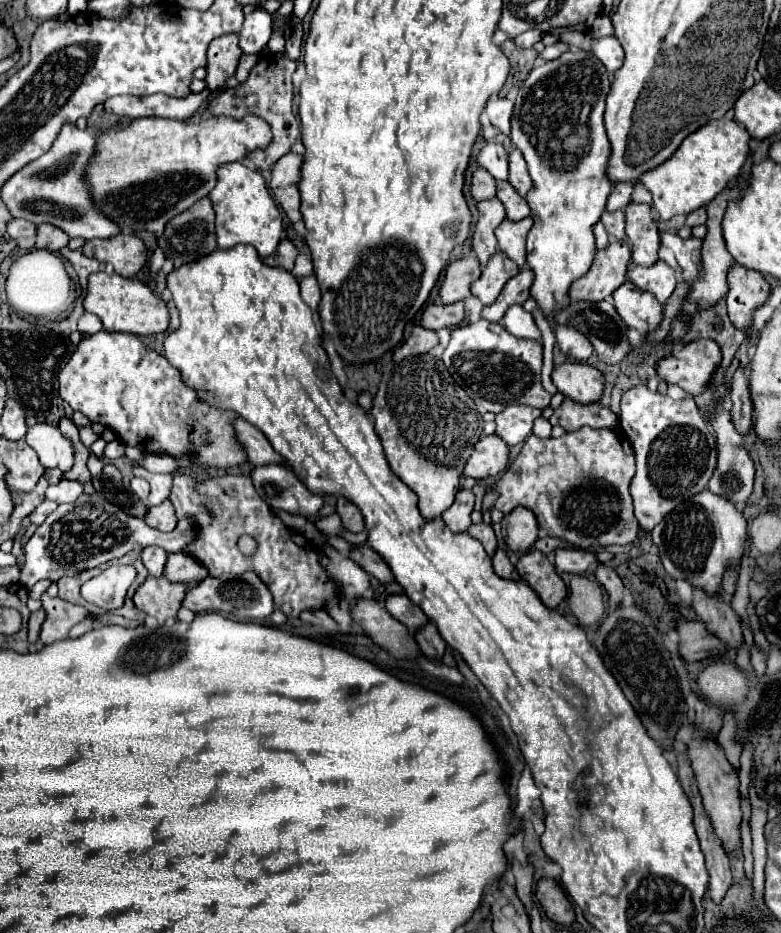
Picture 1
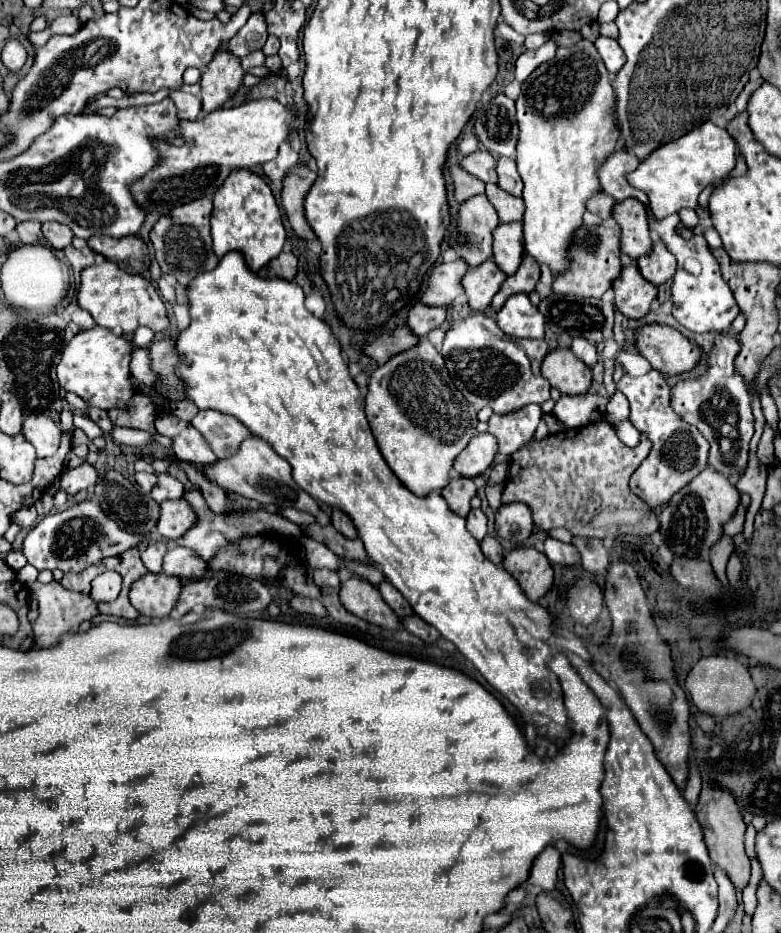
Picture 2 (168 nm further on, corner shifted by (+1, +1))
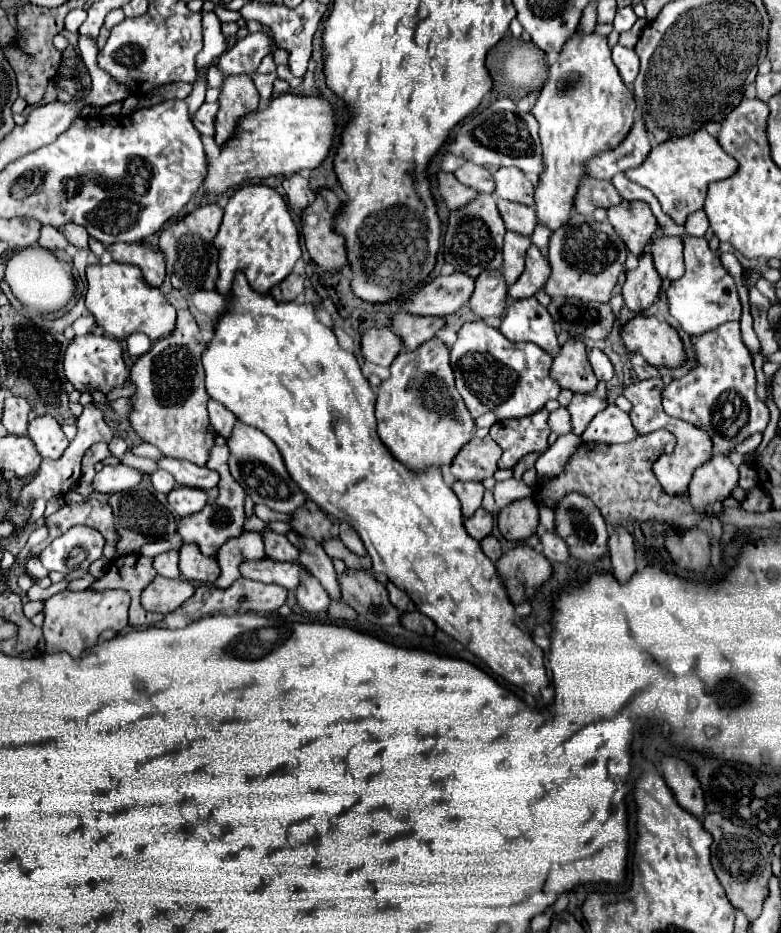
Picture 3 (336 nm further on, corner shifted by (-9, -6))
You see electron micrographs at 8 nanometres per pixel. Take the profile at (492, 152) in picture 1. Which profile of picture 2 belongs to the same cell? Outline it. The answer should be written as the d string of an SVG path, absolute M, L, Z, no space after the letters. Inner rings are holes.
M477 149L475 153L461 159L461 167L485 183L497 183L495 165L497 161L491 153L487 153L487 149Z

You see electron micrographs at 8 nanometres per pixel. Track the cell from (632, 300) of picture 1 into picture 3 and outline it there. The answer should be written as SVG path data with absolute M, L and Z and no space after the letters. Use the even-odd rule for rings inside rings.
M645 250L639 258L639 266L635 270L627 270L627 278L623 284L623 300L629 310L641 312L649 308L661 290L661 278L653 266L651 254Z

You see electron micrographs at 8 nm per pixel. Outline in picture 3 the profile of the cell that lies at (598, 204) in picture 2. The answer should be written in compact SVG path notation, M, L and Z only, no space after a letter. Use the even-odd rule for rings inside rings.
M583 178L573 200L573 208L579 214L591 214L595 208L611 208L619 202L621 198L609 180Z

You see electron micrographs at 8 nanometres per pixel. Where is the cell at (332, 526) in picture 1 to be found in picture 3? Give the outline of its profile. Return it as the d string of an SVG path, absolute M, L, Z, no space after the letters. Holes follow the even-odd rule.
M255 504L255 514L257 514L263 522L273 522L273 520L283 520L283 522L289 522L289 520L291 520L291 516L277 514L277 512L273 512L271 508L267 508L265 504Z

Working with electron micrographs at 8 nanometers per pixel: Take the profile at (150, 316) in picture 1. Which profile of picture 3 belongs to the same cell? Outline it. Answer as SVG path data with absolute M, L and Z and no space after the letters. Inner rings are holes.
M95 264L87 266L87 310L107 336L125 340L133 332L143 332L151 342L169 336L175 328L175 308L167 302L159 288L145 282L141 268L133 264Z

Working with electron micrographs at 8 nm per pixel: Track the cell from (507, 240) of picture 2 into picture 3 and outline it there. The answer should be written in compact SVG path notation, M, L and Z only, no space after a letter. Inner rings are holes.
M517 232L505 234L505 246L503 246L503 278L507 286L517 282L517 276L521 276L525 266L525 252L529 248L531 240L527 236L521 236Z

